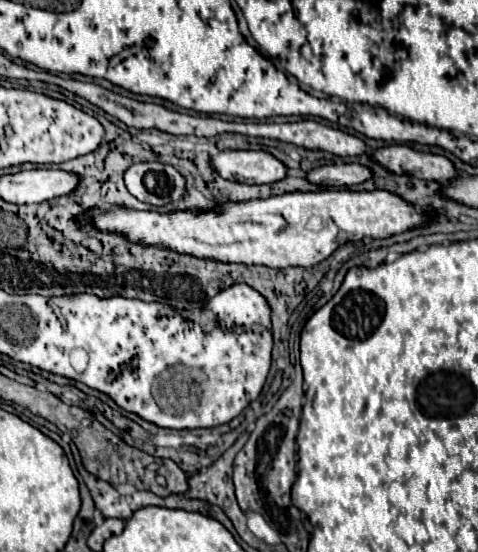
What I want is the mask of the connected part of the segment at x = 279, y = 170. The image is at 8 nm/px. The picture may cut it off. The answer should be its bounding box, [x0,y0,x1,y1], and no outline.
[210,151,286,185]

